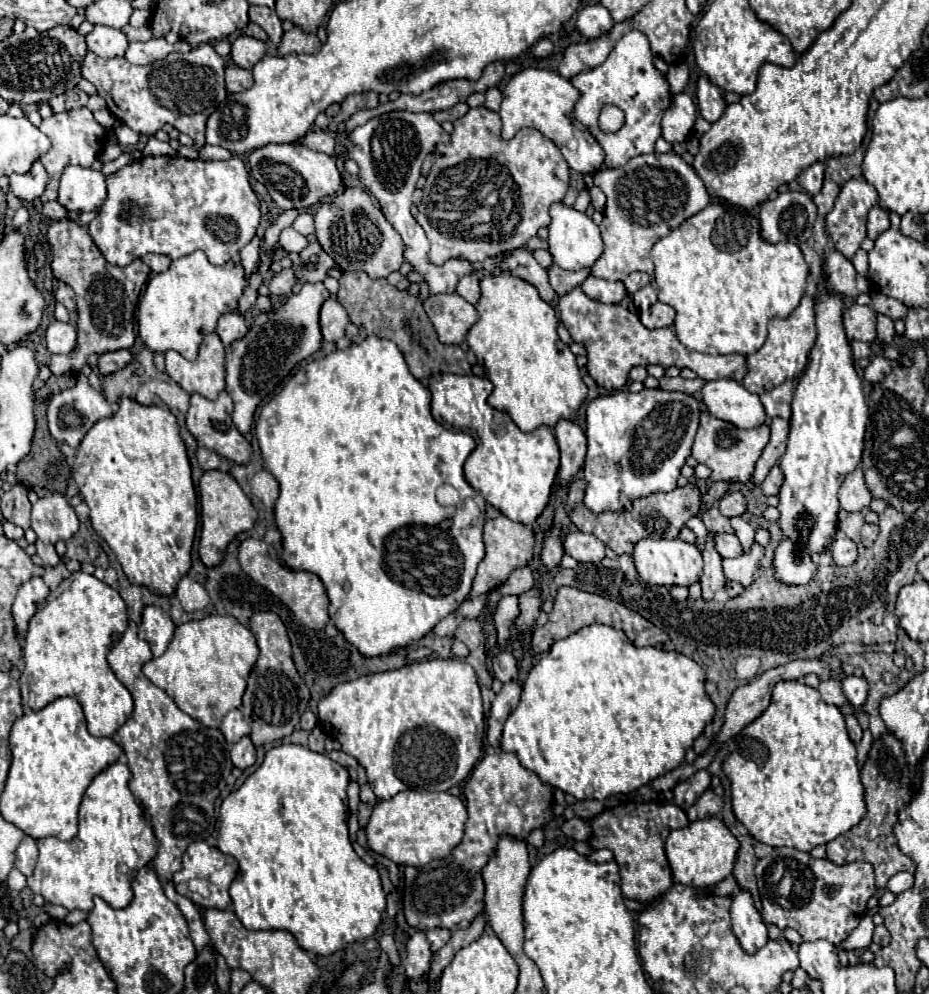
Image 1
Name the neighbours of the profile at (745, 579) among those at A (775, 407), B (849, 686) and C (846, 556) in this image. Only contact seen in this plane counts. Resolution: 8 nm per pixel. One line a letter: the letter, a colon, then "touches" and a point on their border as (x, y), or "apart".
A: apart
B: apart
C: apart

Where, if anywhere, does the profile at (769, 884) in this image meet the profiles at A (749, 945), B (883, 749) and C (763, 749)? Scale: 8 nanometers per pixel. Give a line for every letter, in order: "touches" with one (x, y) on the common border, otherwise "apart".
A: touches (762, 916)
B: touches (854, 861)
C: touches (792, 848)

